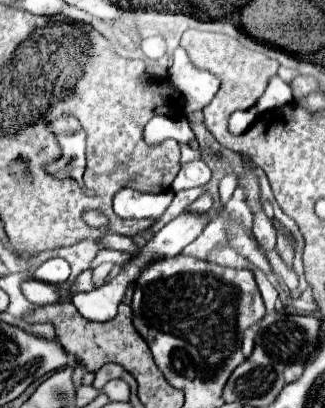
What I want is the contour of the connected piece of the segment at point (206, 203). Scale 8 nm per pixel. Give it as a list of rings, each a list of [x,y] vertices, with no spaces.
[[[204,190],[200,198],[188,206],[190,212],[208,212],[210,208],[212,208],[212,194],[208,190]]]

